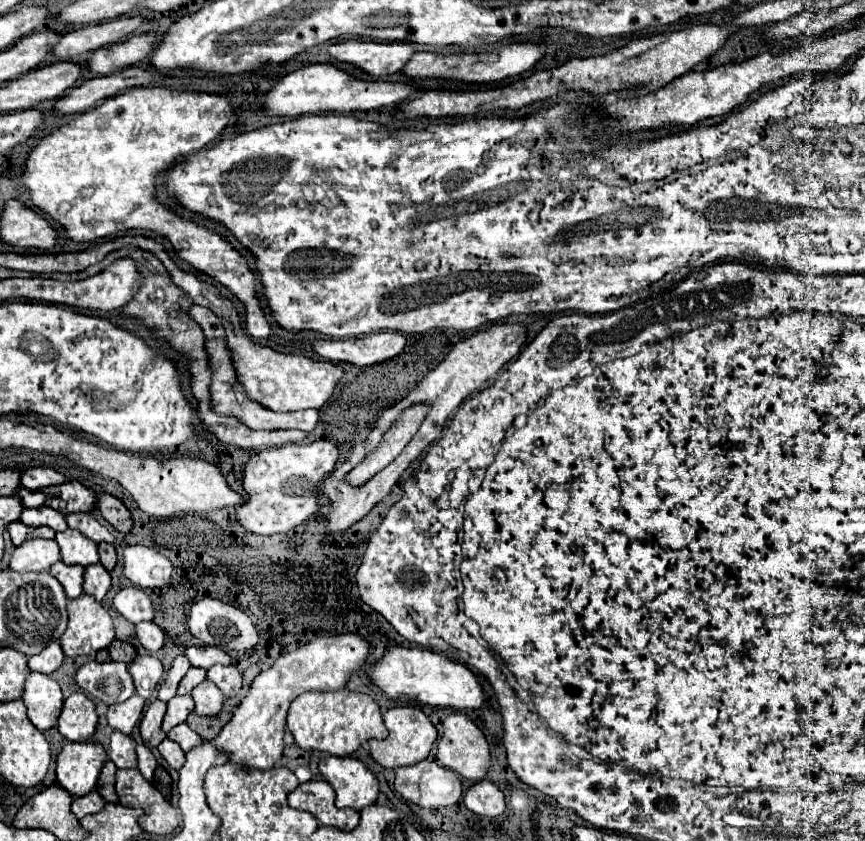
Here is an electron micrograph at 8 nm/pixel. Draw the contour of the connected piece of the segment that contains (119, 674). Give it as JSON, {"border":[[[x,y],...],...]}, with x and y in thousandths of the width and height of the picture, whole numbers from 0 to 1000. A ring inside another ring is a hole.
{"border":[[[103,786],[89,798],[87,810],[108,831],[121,838],[133,838],[156,826],[154,807],[145,788]]]}

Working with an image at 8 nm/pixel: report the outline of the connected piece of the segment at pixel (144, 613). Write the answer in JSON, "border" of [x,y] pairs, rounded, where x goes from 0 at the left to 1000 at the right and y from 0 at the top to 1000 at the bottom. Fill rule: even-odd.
{"border":[[[158,698],[140,700],[133,707],[131,719],[145,736],[149,736],[156,743],[163,738],[177,736],[177,719],[175,719],[175,712],[168,707],[165,700],[158,700]]]}

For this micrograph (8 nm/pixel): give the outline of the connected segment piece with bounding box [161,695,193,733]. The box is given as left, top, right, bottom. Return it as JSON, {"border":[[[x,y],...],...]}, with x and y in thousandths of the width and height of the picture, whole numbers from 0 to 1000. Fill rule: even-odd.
{"border":[[[202,826],[195,836],[193,836],[193,848],[191,848],[191,855],[188,855],[188,869],[195,872],[202,862],[212,860],[216,855],[216,850],[223,845],[223,831],[218,826]]]}

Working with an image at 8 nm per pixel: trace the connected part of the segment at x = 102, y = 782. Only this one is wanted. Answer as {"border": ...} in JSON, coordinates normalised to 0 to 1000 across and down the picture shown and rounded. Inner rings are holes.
{"border":[[[121,905],[119,914],[117,914],[117,922],[114,922],[114,929],[112,929],[112,941],[126,955],[138,955],[135,943],[133,943],[133,917],[135,917],[133,907]]]}

